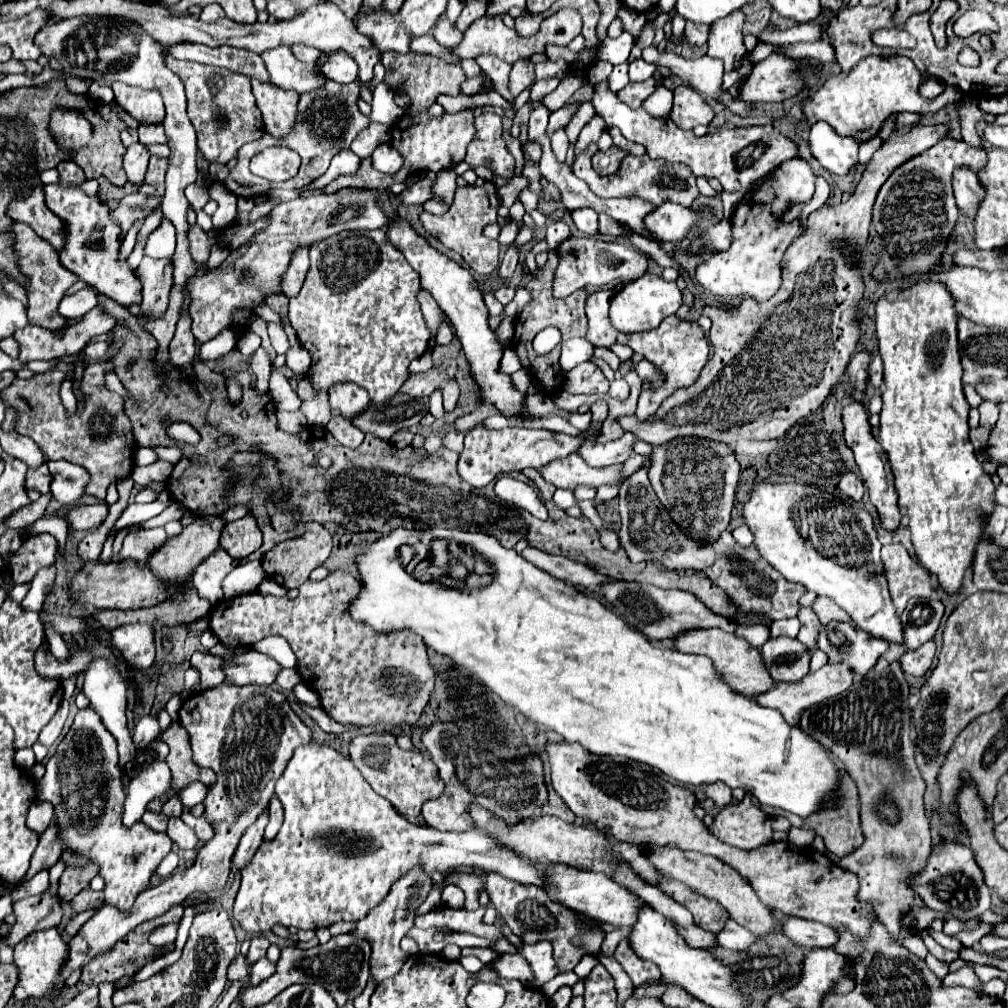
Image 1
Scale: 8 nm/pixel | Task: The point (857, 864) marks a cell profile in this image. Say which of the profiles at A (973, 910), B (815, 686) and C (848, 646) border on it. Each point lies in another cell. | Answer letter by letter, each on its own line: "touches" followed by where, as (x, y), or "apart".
A: touches (916, 874)
B: touches (824, 699)
C: touches (864, 674)

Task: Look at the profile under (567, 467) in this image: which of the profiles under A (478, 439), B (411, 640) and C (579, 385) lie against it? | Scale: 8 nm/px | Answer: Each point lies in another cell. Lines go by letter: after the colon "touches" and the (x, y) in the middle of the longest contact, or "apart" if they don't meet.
A: touches (557, 459)
B: apart
C: apart

